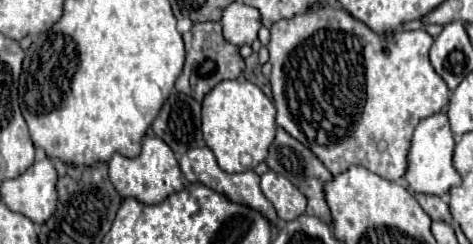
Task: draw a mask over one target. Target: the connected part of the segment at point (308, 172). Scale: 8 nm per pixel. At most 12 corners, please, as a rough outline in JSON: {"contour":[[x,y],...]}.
{"contour":[[283,127],[265,163],[309,199],[307,213],[327,223],[329,169]]}

